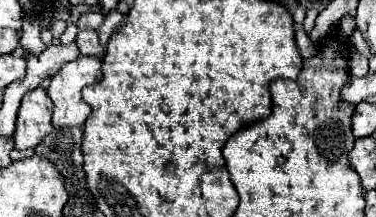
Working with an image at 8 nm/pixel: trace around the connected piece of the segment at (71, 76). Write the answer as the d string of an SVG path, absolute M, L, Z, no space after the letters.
M79 57L77 61L65 63L59 73L53 75L51 85L47 89L47 95L51 97L55 111L53 111L53 127L79 127L85 123L85 119L91 113L91 107L83 101L81 97L81 89L85 85L91 85L95 81L101 81L103 73L101 73L101 61L97 57Z

